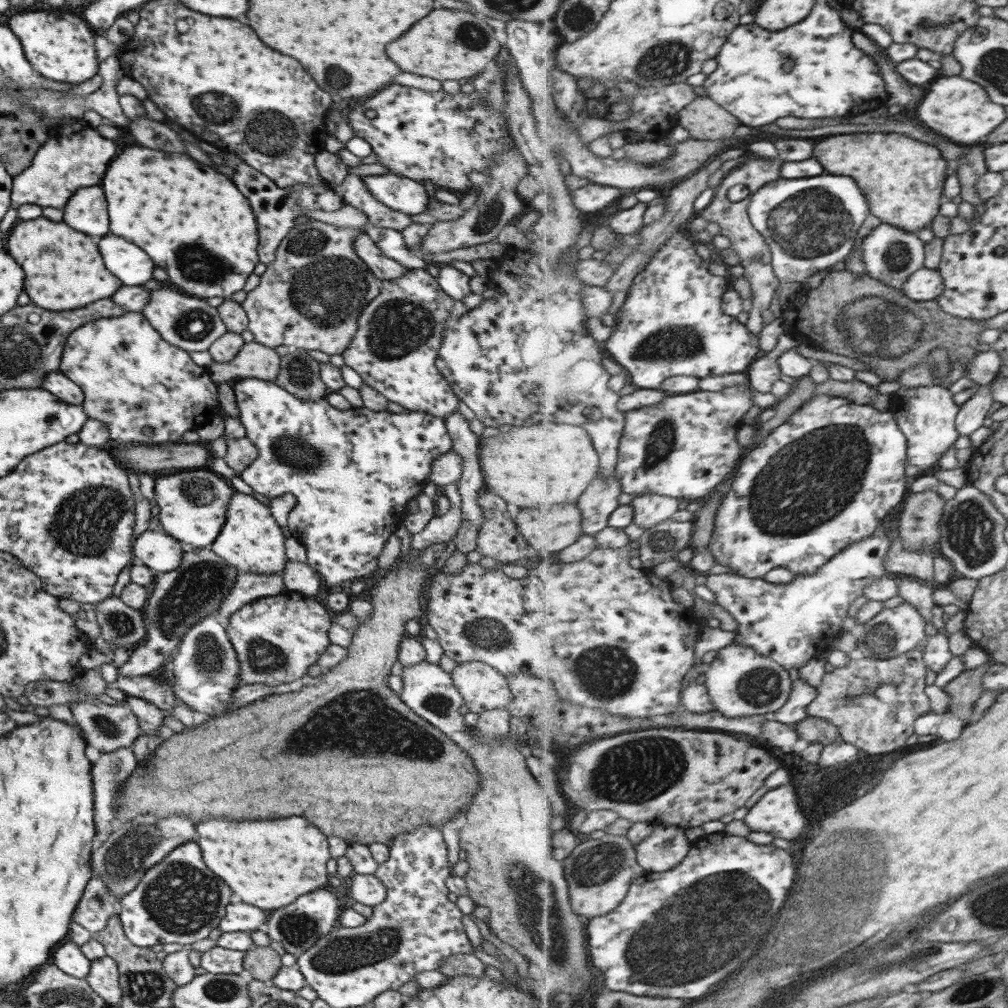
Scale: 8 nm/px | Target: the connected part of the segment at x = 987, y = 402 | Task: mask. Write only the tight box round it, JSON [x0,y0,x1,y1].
[956,385,995,436]

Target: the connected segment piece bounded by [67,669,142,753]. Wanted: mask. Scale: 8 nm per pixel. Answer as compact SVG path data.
M97 669L84 670L81 676L73 677L69 681L74 690L80 690L84 697L77 702L70 702L68 705L72 718L87 746L92 746L100 753L111 752L119 747L130 747L142 733L139 729L137 717L123 703L109 705L102 703L96 696L107 691L106 682L99 676Z

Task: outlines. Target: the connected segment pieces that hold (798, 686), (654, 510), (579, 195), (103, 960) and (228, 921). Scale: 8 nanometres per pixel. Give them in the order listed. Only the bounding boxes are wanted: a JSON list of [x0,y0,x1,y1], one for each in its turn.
[[773,676,818,726],[631,493,679,529],[572,183,625,214],[84,955,121,1007],[217,904,267,932]]

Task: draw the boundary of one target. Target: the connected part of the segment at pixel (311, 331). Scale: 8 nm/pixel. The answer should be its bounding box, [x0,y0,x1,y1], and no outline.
[240,220,380,354]

